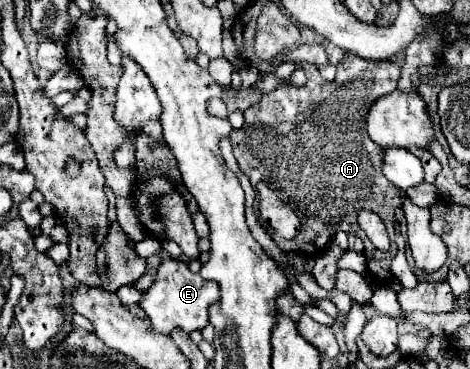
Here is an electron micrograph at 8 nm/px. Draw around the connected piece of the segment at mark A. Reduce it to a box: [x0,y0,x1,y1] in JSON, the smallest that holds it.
[231,53,401,283]

